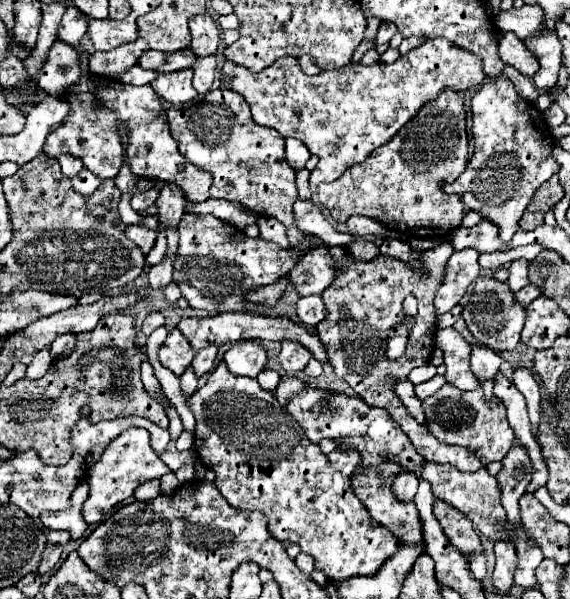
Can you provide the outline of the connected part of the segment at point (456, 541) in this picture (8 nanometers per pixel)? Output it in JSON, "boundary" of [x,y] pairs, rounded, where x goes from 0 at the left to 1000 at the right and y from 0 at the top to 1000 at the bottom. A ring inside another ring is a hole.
{"boundary":[[[777,836],[763,840],[763,863],[770,863],[770,873],[777,876],[777,890],[784,893],[788,907],[812,930],[819,930],[819,943],[830,967],[847,970],[854,957],[854,933],[844,913],[844,900],[830,883],[826,870],[819,870],[819,863],[812,863],[812,856],[805,856],[795,843],[784,843]]]}

